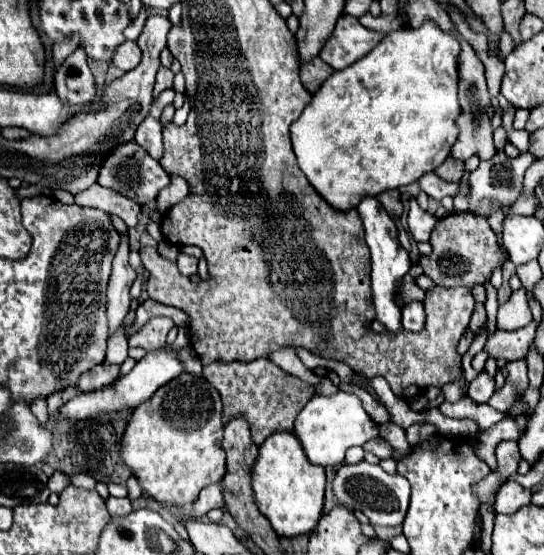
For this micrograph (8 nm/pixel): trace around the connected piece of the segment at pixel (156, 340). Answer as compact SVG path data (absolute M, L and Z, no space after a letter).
M168 317L152 318L137 333L129 337L129 347L143 347L147 353L165 347L168 332L174 327Z

